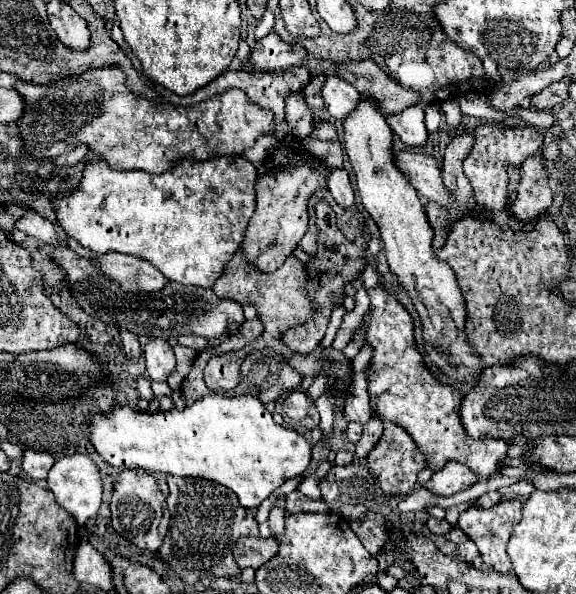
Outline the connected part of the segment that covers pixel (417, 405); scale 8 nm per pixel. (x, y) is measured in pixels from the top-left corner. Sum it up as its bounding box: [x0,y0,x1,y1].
[361,287,509,477]

